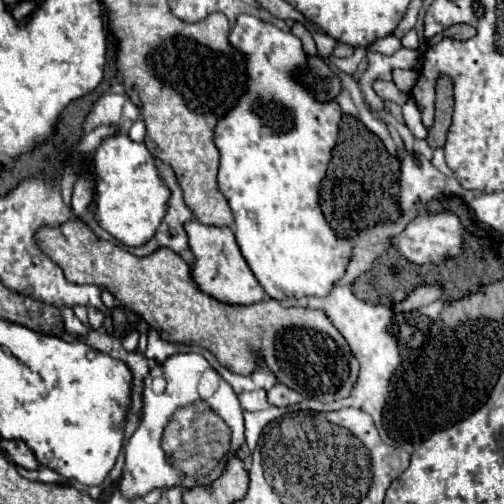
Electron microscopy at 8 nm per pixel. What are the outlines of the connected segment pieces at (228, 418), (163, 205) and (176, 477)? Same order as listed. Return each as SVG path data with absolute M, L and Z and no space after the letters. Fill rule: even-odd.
M219 378L217 394L209 396L205 404L209 404L211 410L225 420L225 424L231 430L230 444L233 445L233 453L238 453L245 440L243 438L243 410L241 410L239 398L235 396L233 388L223 378Z
M121 132L103 138L101 146L93 154L91 174L95 178L93 214L97 224L125 246L139 246L147 242L155 234L155 228L167 210L169 192L161 182L153 156L145 144L137 144Z
M179 352L169 356L165 362L159 362L155 368L151 368L149 376L143 380L143 406L141 406L141 416L139 416L139 426L135 430L135 434L131 436L129 444L127 444L127 452L125 452L125 472L121 478L121 492L127 498L135 498L135 496L143 496L153 488L165 488L165 486L183 486L183 488L192 488L195 485L207 485L219 478L223 472L223 467L220 463L215 469L208 474L208 476L188 477L167 459L167 454L161 448L161 438L163 438L163 430L169 424L171 416L175 414L177 408L193 404L199 398L197 386L199 380L203 376L205 370L209 370L211 364L195 352ZM155 378L163 378L167 382L165 392L155 394L151 388L151 382Z

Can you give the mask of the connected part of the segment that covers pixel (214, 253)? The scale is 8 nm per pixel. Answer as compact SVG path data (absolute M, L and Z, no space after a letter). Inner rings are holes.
M189 220L187 224L183 224L183 228L189 238L189 250L195 258L195 262L191 264L191 276L205 294L215 296L217 300L223 300L227 304L255 304L265 298L265 290L249 270L231 228L205 226L199 220Z

